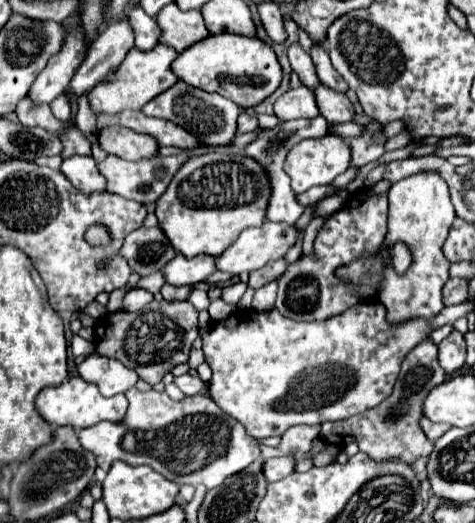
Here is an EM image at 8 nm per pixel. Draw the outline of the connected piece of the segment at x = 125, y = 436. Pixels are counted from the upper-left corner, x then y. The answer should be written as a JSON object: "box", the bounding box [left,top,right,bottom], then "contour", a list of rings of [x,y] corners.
{"box":[81,389,259,487],"contour":[[[129,389],[129,409],[121,423],[97,423],[81,429],[81,445],[97,457],[97,465],[109,471],[115,459],[129,465],[149,465],[169,481],[179,485],[219,487],[227,477],[243,471],[259,457],[257,441],[245,433],[245,427],[229,417],[207,395],[173,401],[167,393]]]}

